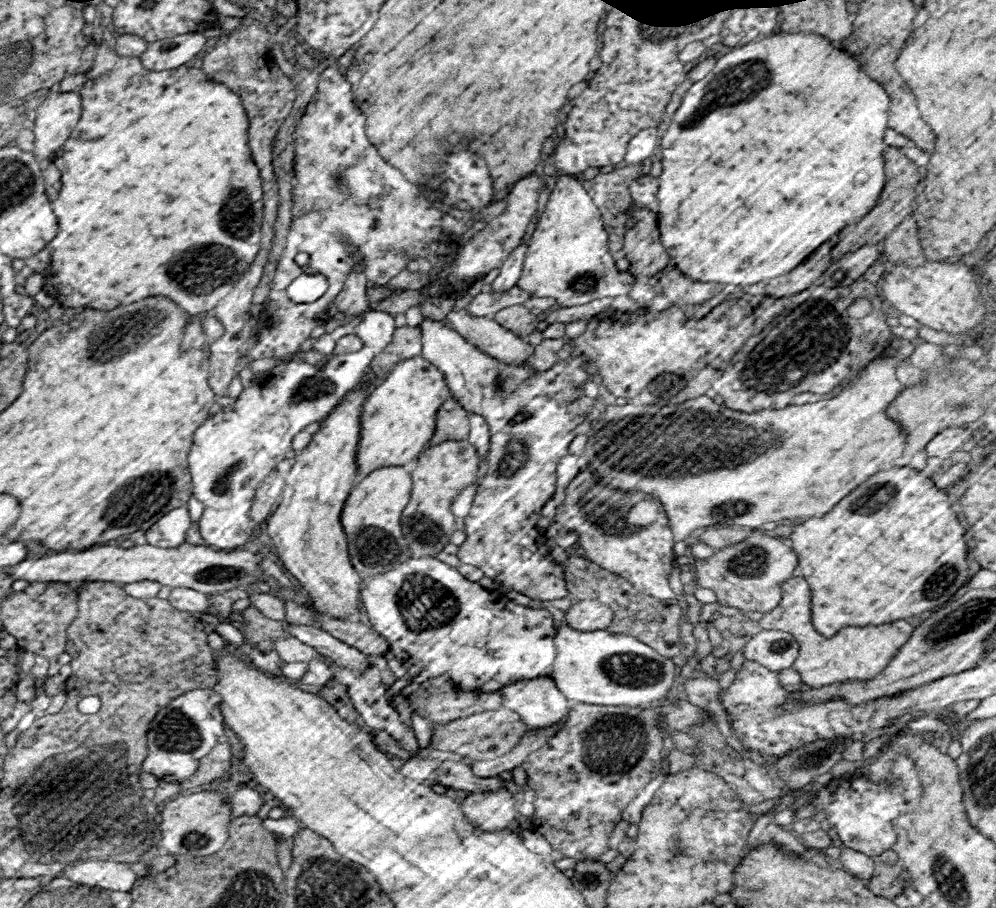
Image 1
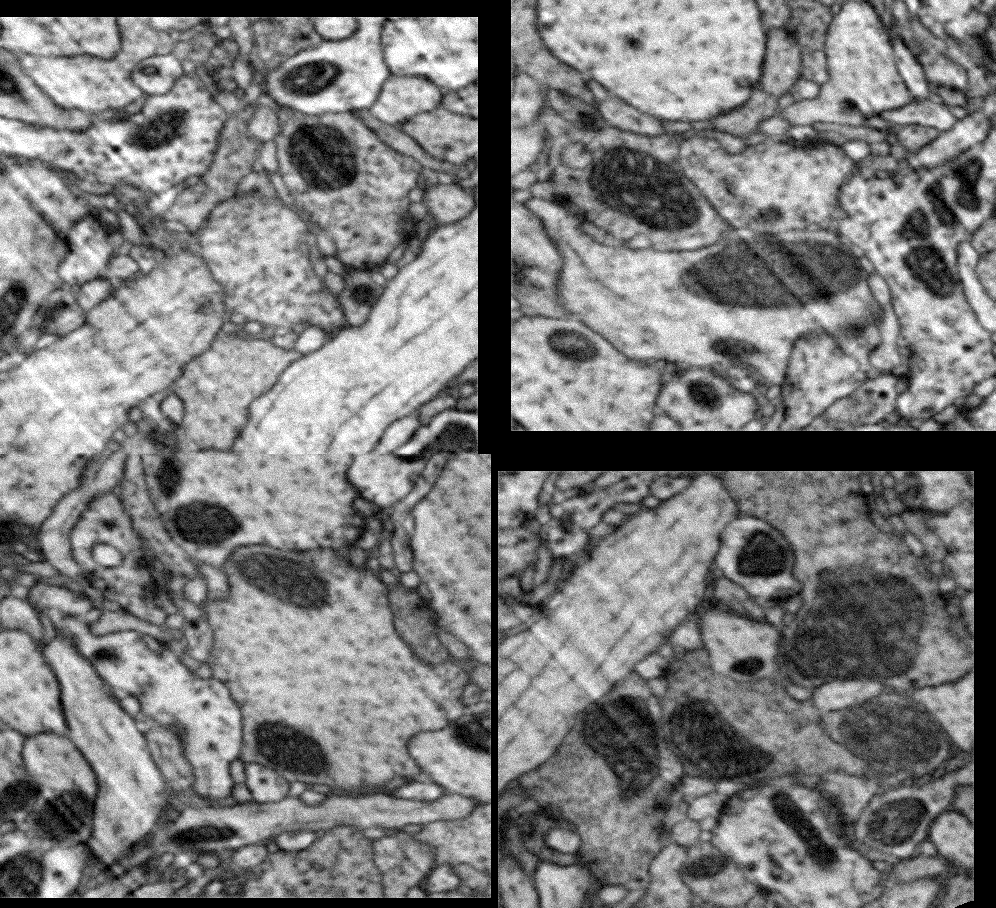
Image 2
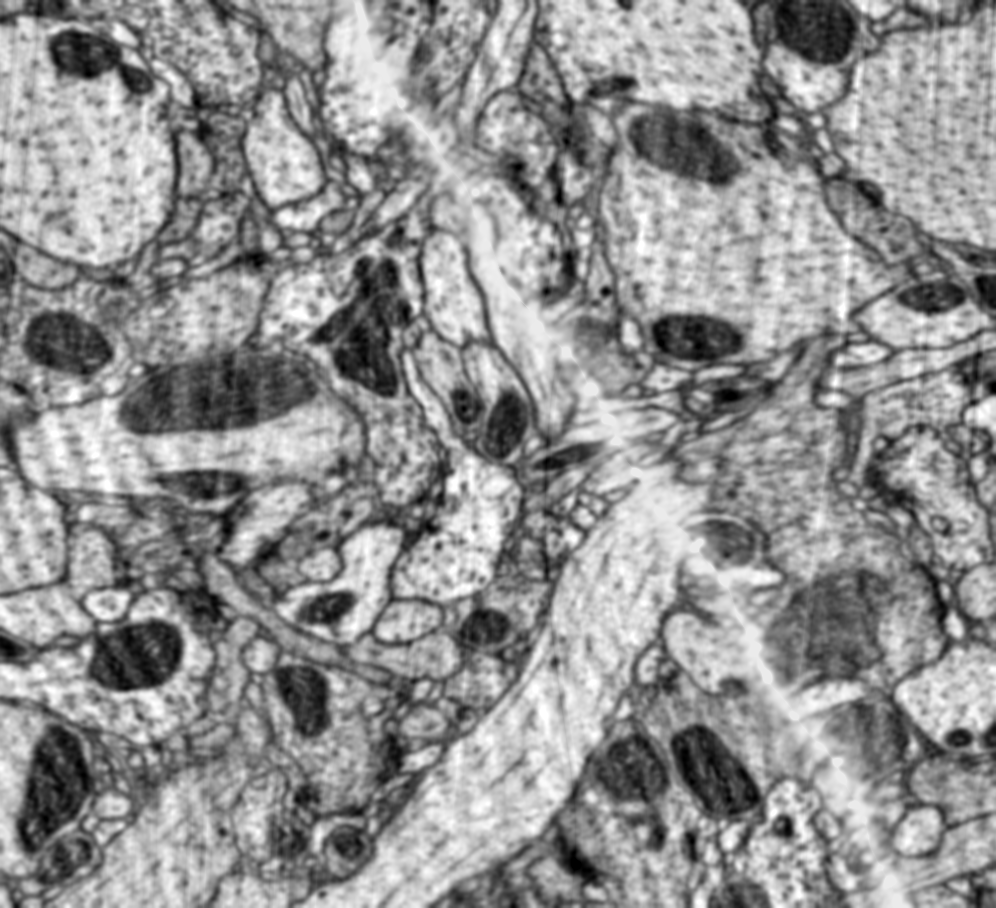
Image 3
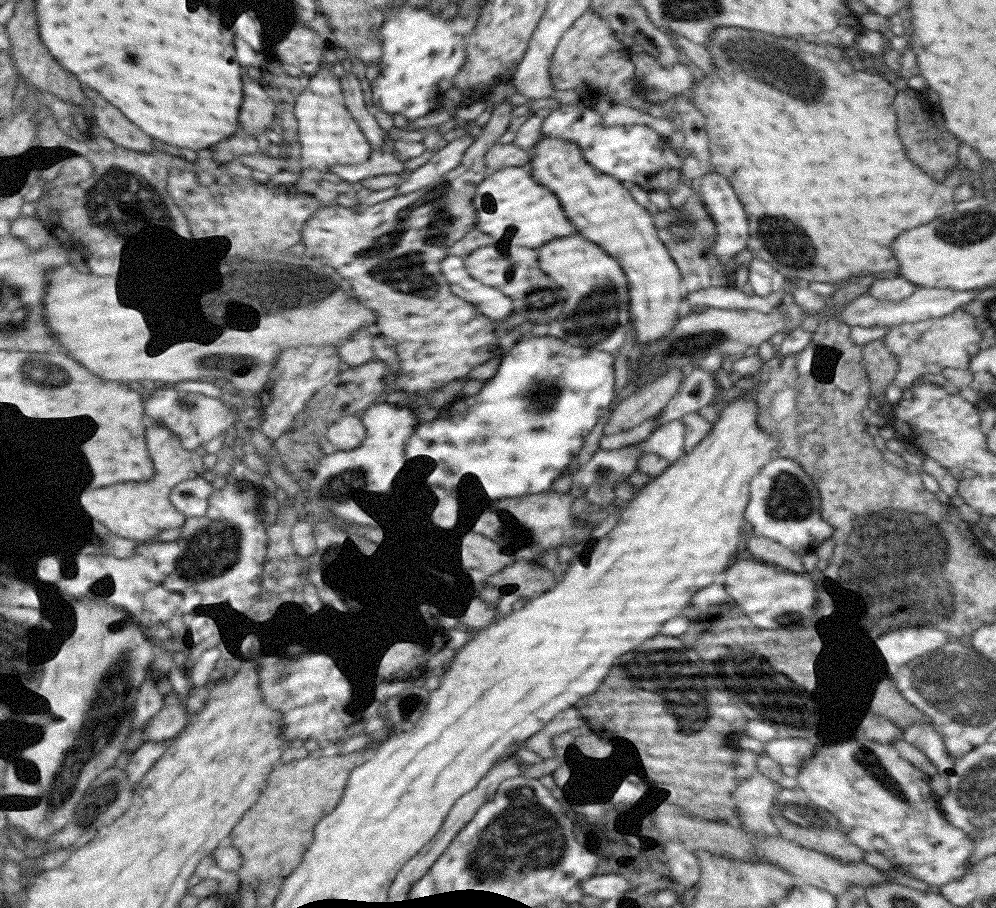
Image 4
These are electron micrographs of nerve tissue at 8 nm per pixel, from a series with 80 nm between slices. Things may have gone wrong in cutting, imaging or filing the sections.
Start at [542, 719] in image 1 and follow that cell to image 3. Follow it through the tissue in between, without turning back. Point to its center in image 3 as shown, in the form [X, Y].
[405, 621]

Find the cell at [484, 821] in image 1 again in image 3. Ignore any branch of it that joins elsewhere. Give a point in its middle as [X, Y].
[422, 721]

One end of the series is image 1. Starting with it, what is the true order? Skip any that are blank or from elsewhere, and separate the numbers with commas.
1, 2, 4, 3

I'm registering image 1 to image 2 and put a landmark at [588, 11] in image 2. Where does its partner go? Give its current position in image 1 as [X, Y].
[834, 164]

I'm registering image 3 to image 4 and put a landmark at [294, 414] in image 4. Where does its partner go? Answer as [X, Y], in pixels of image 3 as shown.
[263, 541]

